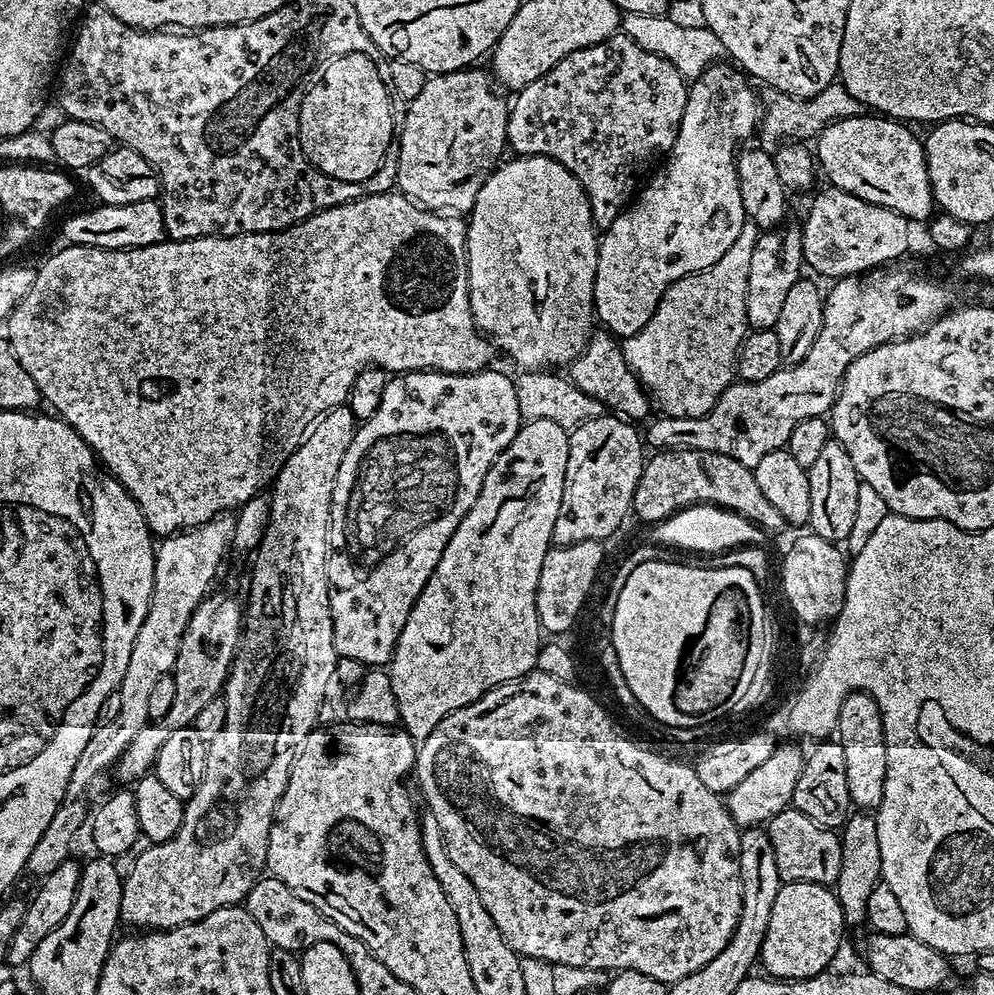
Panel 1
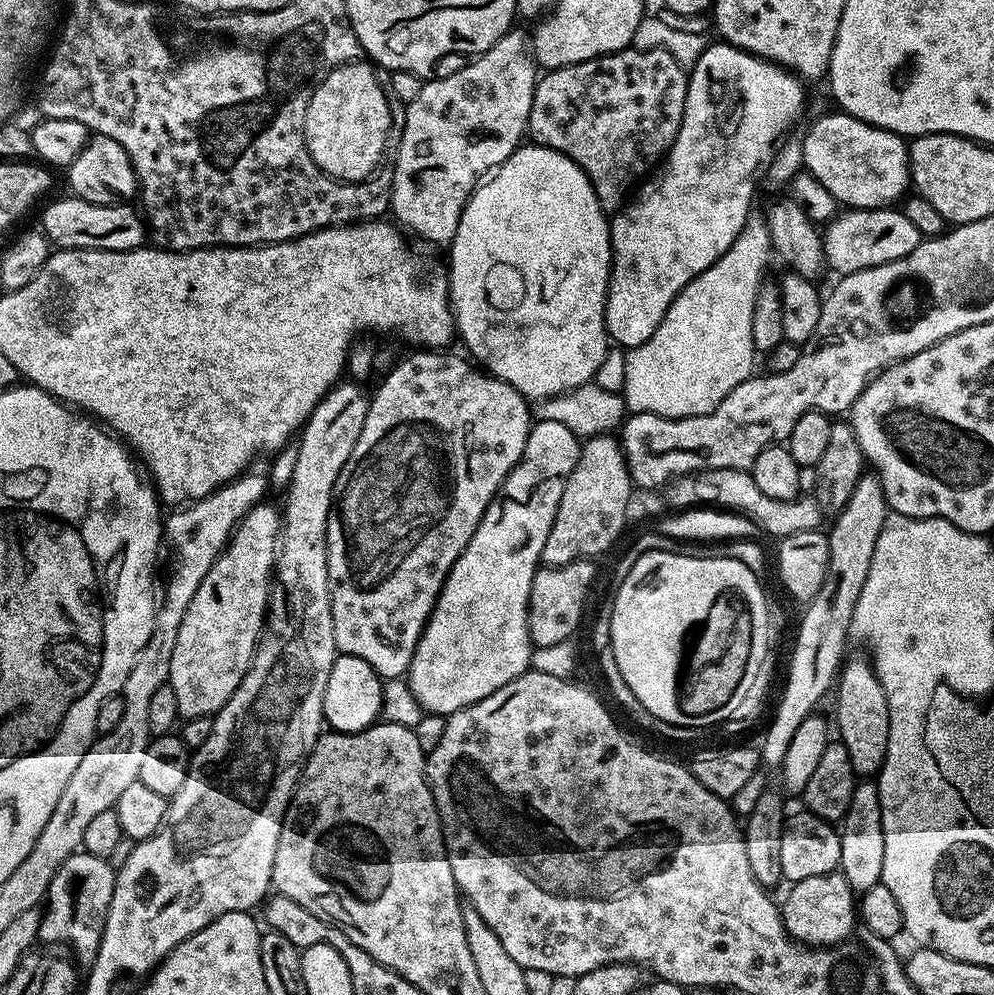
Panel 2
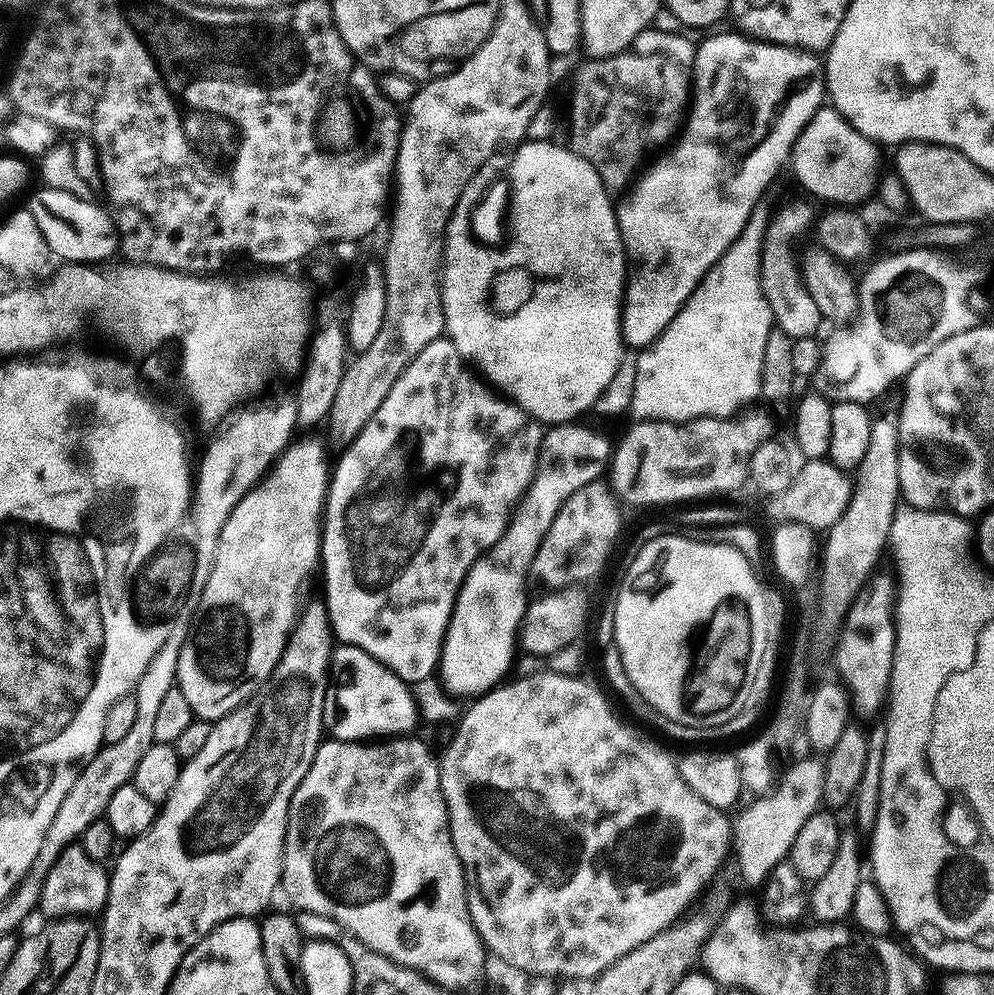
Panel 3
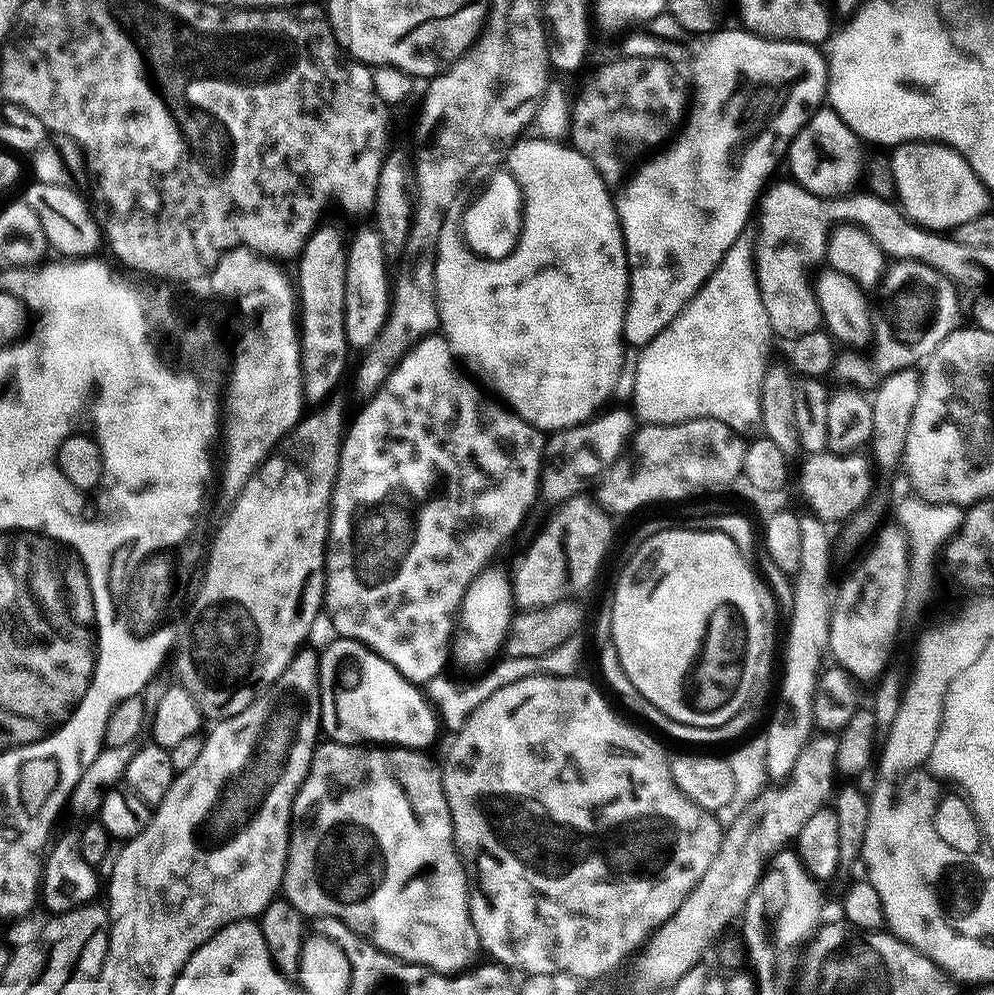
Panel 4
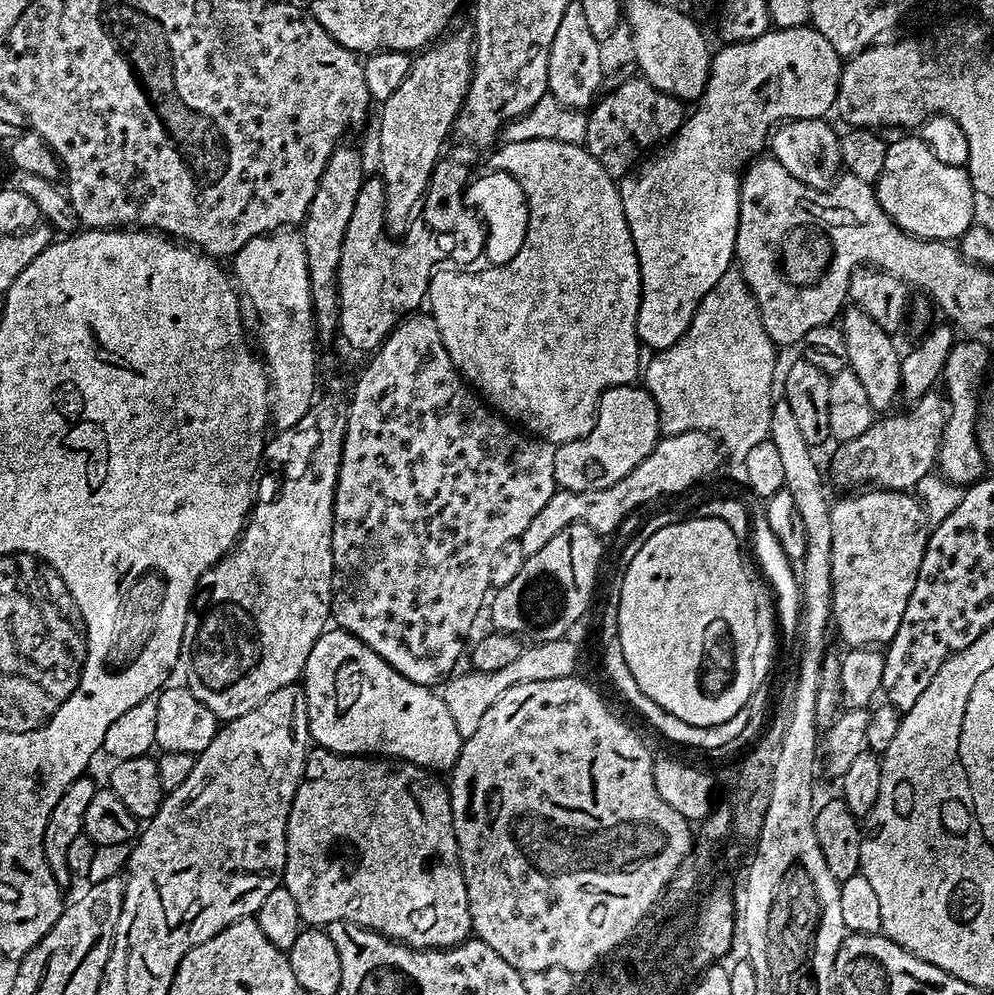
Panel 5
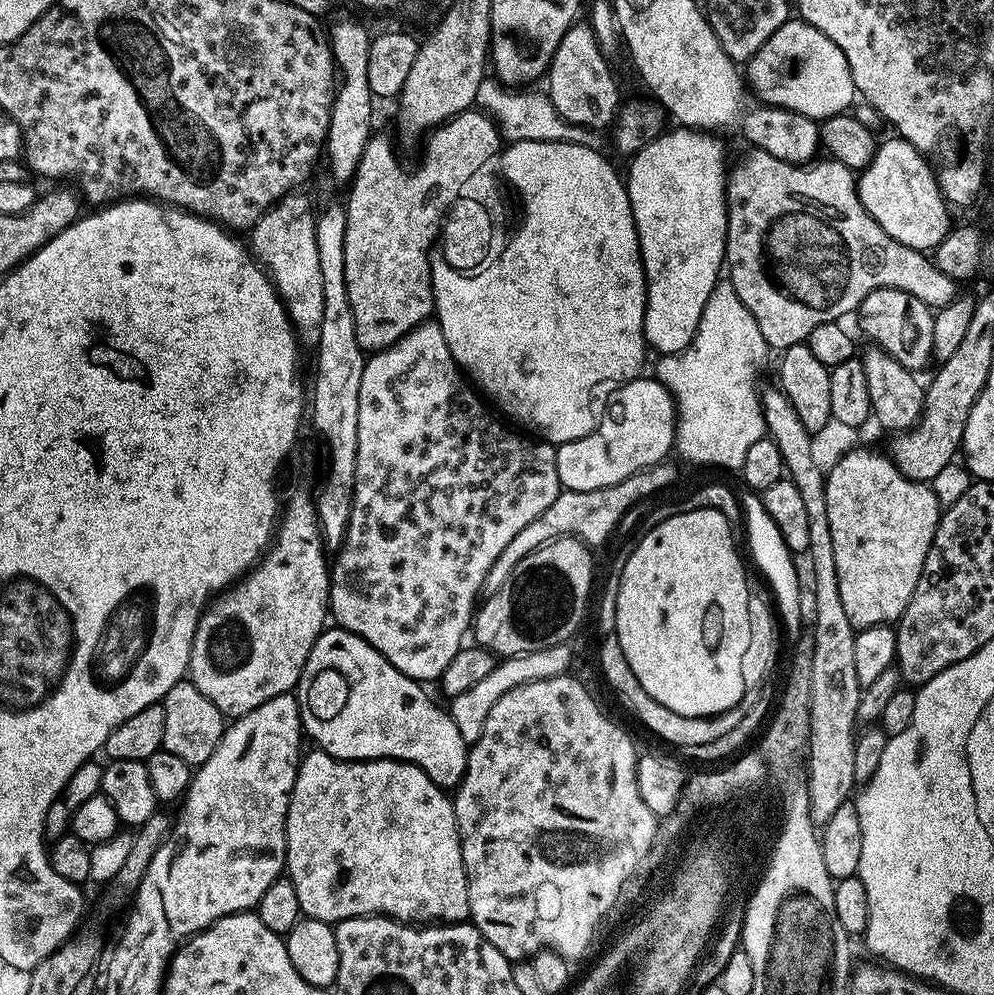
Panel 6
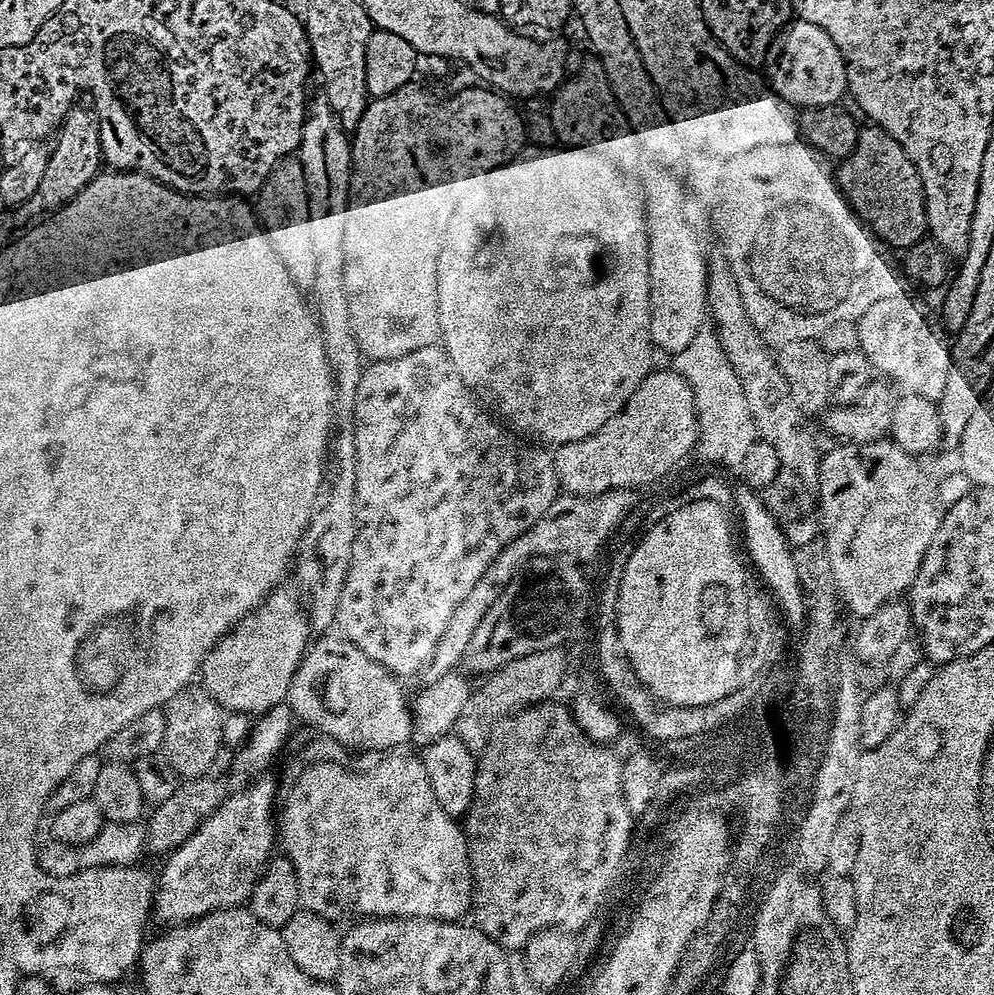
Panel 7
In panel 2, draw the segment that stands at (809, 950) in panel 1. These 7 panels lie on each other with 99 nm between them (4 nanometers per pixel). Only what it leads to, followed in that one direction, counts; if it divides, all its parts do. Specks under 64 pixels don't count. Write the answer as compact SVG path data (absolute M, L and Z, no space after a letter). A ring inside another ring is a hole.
M840 871L830 874L818 874L818 878L802 878L791 885L788 897L782 904L784 930L797 944L809 948L829 948L831 944L843 944L853 935L858 924L858 900L852 891L850 882Z

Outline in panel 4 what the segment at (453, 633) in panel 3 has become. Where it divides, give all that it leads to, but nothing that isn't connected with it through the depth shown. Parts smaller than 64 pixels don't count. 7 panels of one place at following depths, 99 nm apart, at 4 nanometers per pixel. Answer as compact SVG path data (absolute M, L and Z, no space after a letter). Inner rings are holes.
M626 407L601 411L587 424L565 428L547 437L542 461L542 492L552 500L567 502L574 496L587 493L588 483L599 481L625 455L638 428L638 420ZM485 570L473 580L468 593L464 595L463 603L460 604L458 624L462 631L454 640L454 656L464 664L480 664L488 659L491 661L503 649L504 637L512 626L512 585L507 575L504 577L502 573L492 571Z

